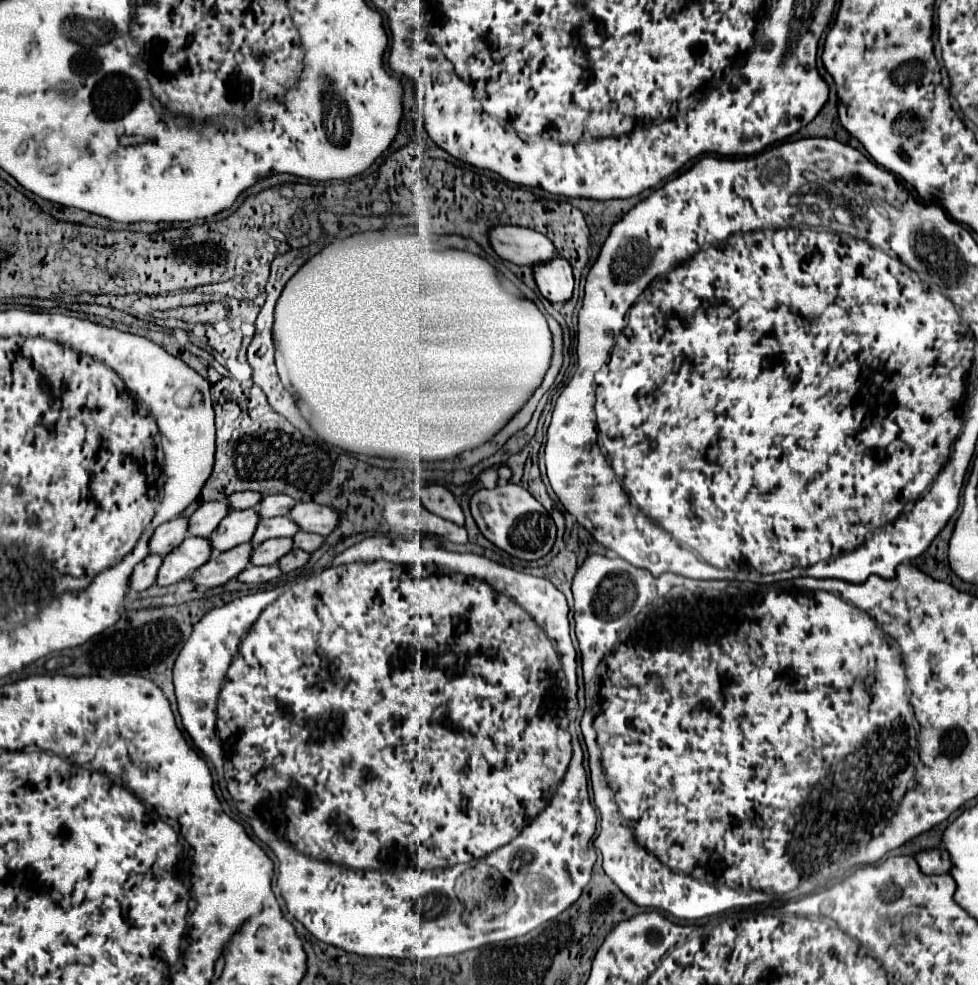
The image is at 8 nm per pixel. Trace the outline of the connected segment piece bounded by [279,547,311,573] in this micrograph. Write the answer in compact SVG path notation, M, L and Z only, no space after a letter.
M293 547L291 553L287 553L287 557L281 557L281 559L279 559L279 567L287 573L287 571L293 571L293 569L303 567L303 565L309 561L309 557L311 557L311 555L307 555L305 551Z

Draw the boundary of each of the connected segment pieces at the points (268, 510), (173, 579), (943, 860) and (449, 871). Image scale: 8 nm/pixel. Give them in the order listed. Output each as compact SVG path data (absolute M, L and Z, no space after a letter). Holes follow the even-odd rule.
M267 495L263 497L263 501L259 503L257 511L261 517L277 517L277 515L287 515L289 509L295 507L295 499L293 497L287 497L287 495Z
M187 537L177 549L165 555L157 575L157 585L173 585L185 579L191 571L205 565L211 557L211 541L205 537Z
M931 849L931 851L923 851L917 857L917 863L921 867L923 873L949 873L953 869L953 861L947 853L947 849L943 849L943 857L941 857L941 849Z
M367 537L361 543L349 547L341 555L337 555L337 565L339 567L329 567L329 569L321 571L319 575L311 575L311 577L291 585L291 589L287 593L283 593L283 589L259 591L259 593L251 593L251 595L233 599L233 601L225 603L223 607L211 609L195 625L193 635L183 645L183 649L175 661L175 667L173 667L175 695L177 695L179 715L181 715L183 727L191 735L193 743L213 761L217 771L223 771L223 763L225 763L227 791L231 793L237 809L249 817L253 817L253 815L259 817L267 829L271 829L279 837L285 837L295 847L293 849L287 841L281 841L275 835L259 835L259 829L255 831L255 835L263 843L267 843L279 859L277 885L281 889L281 895L287 903L289 913L297 921L301 921L307 927L307 931L311 931L319 941L335 945L335 947L345 949L349 953L357 953L357 955L365 955L365 957L409 959L411 961L417 959L417 962L438 958L441 955L457 955L457 953L477 949L477 947L483 947L483 945L489 945L495 941L507 941L507 939L513 939L513 937L519 937L523 933L533 931L535 927L539 927L541 923L545 923L549 919L555 919L559 913L563 913L569 905L573 905L579 899L579 895L583 893L585 885L591 879L591 869L595 863L595 849L591 845L591 839L593 839L595 823L597 823L595 809L591 807L591 801L589 801L588 776L583 766L583 750L576 733L575 722L571 721L569 725L569 719L567 719L567 713L578 713L579 706L577 700L577 653L573 649L573 643L569 637L569 619L567 619L569 607L567 607L565 595L559 589L555 589L555 585L551 581L547 581L543 577L515 571L515 569L501 565L501 563L495 563L483 555L451 553L451 551L445 551L439 547L437 549L423 549L417 543L413 549L409 539ZM427 563L435 563L439 567L447 567L447 569L457 571L457 573L439 569L435 565L427 565ZM215 721L217 721L217 735L223 741L225 757L221 753L221 741L215 735ZM417 851L423 851L423 853L427 853L427 859L433 859L433 861L427 861L429 863L427 869L431 869L431 871L421 871L421 869L411 867L411 865L415 865L413 855ZM481 857L487 865L499 869L503 873L503 877L513 885L513 889L517 893L517 901L507 911L507 925L503 925L497 931L477 935L461 919L463 903L457 899L453 885L455 885L455 879L469 867L469 865L457 865L457 863L471 863L473 859L481 859Z

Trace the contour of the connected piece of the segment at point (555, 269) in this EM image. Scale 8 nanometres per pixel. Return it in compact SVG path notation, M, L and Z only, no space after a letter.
M563 257L535 267L535 281L541 295L551 303L565 303L573 295L571 265Z

